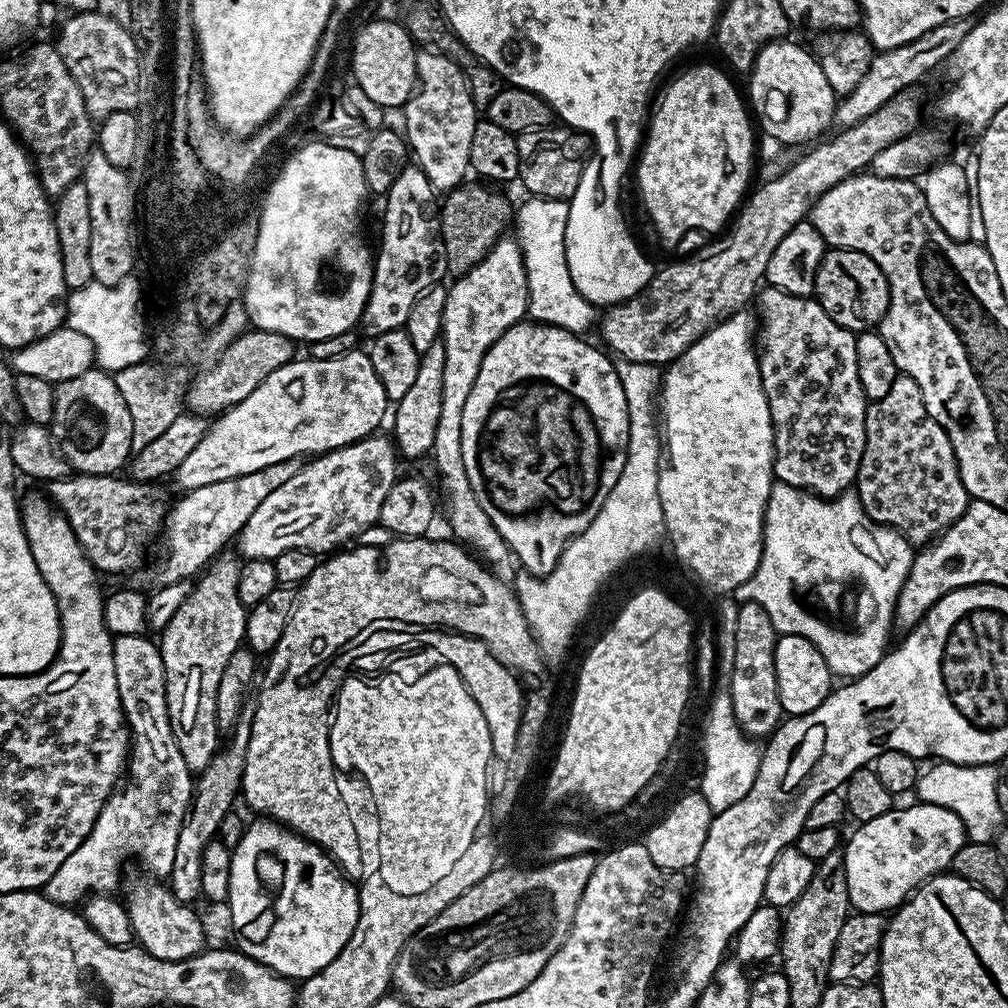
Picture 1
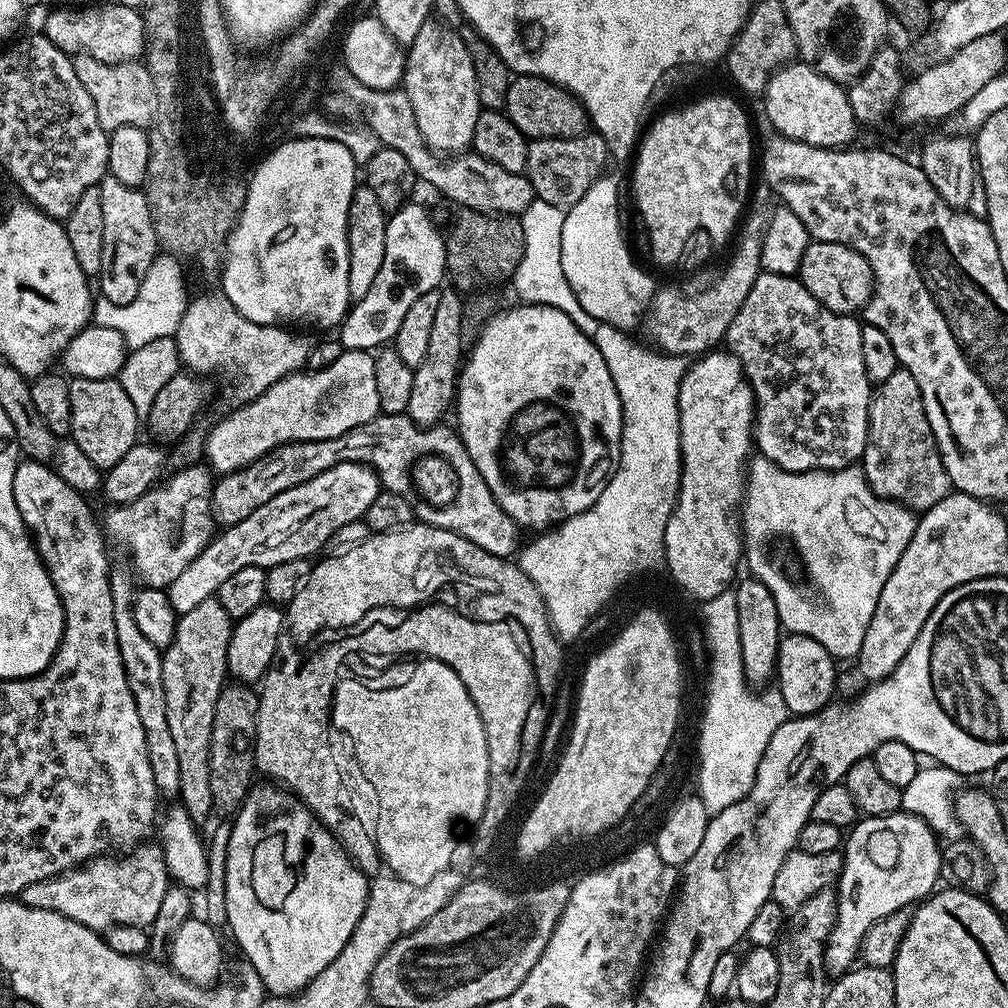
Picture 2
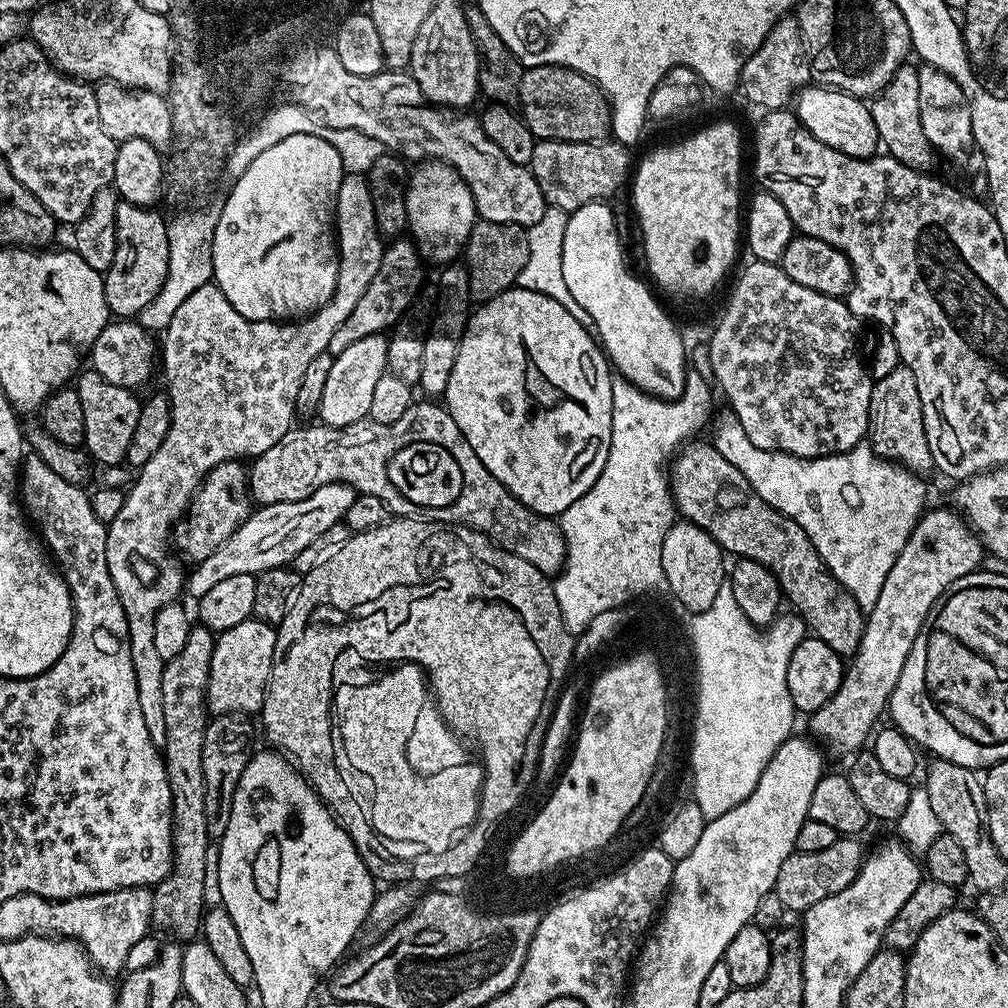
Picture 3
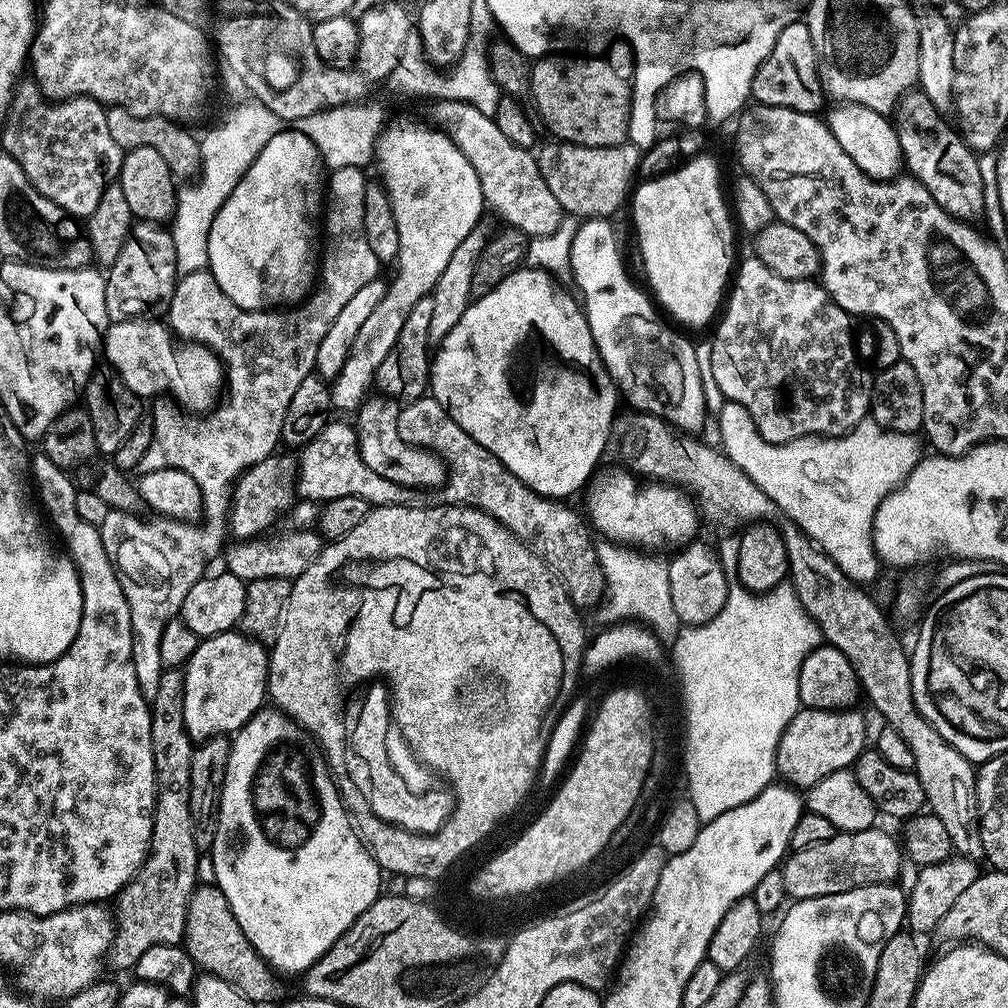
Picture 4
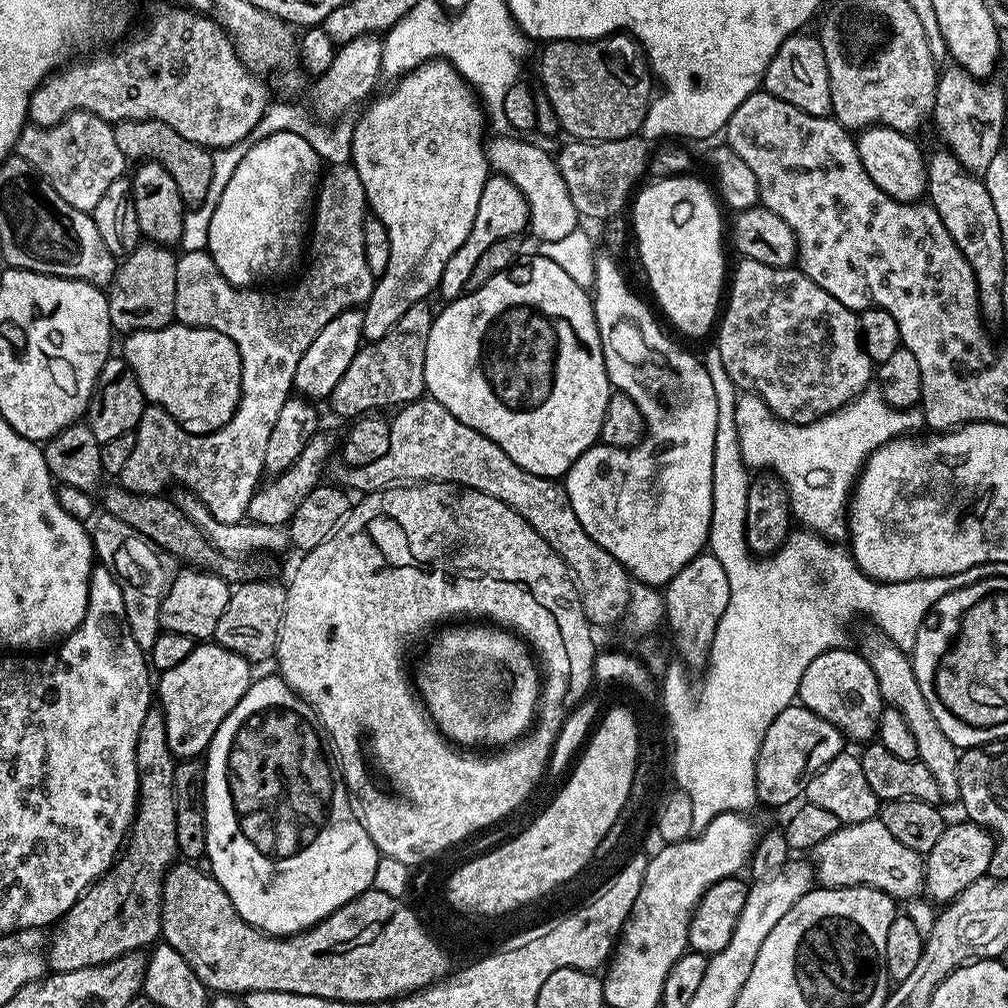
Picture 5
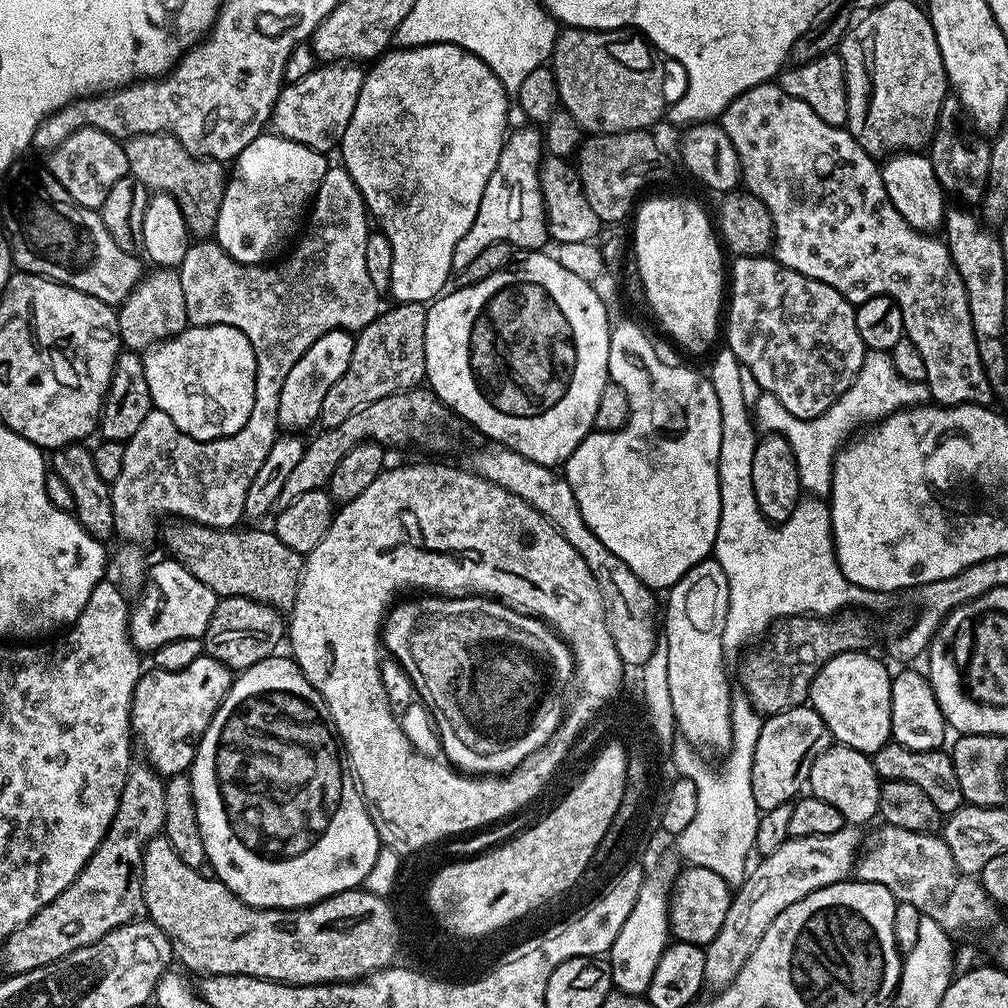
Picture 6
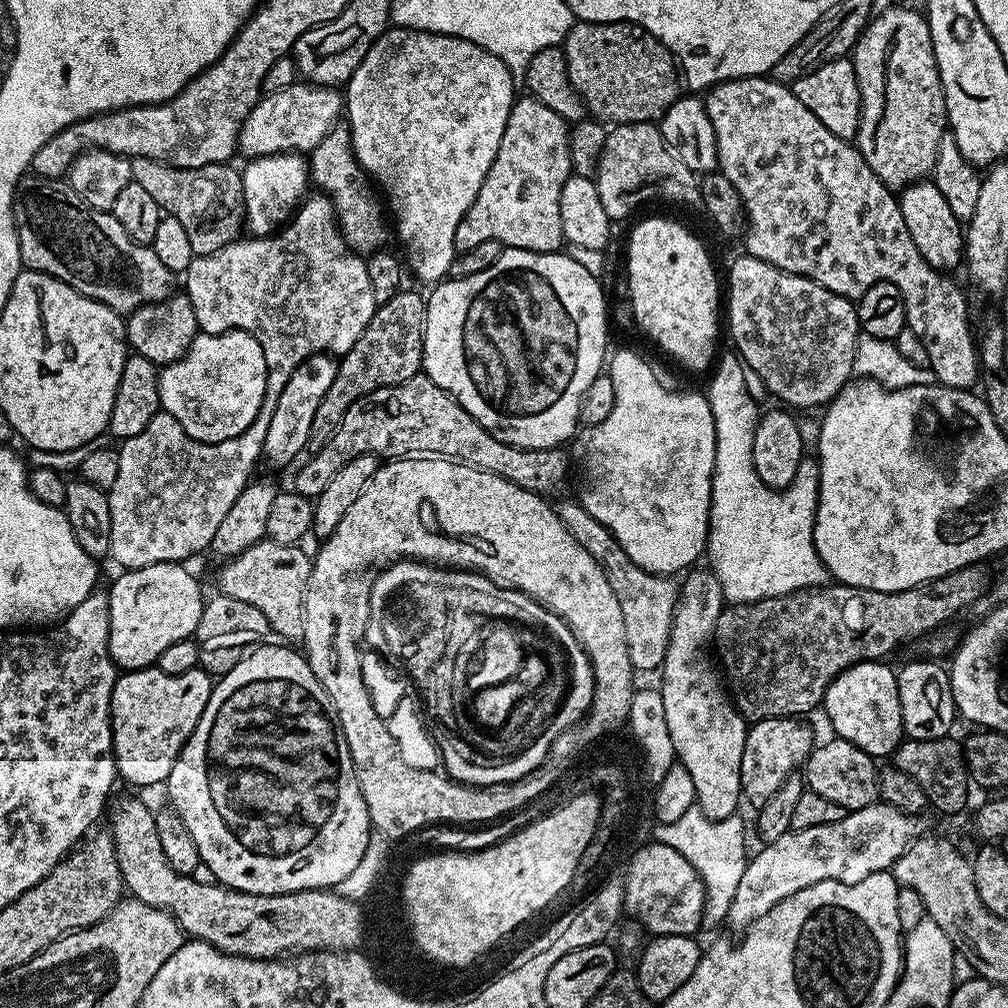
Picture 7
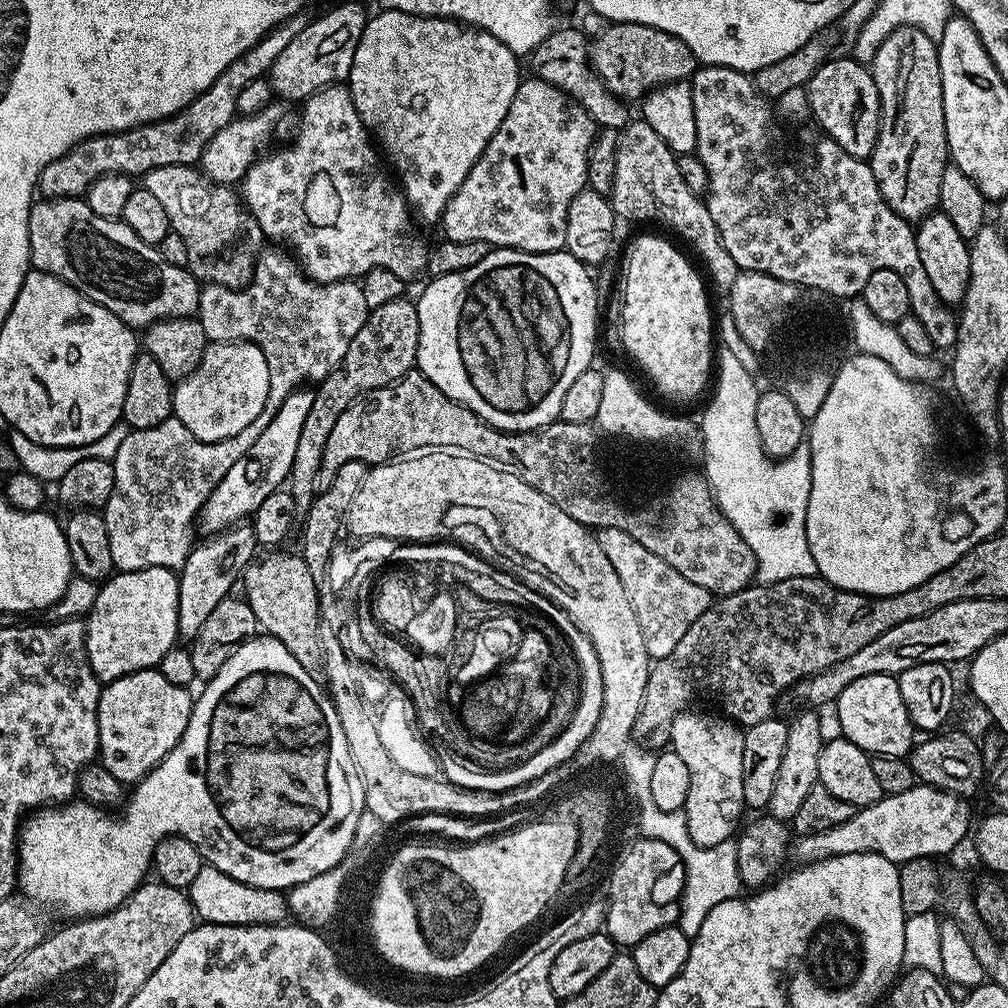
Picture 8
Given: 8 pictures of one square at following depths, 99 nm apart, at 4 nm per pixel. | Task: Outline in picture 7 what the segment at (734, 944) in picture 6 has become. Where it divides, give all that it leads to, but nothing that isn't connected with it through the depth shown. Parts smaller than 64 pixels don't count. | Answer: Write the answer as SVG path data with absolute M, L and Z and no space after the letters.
M883 802L866 806L857 812L848 812L838 822L830 826L810 826L810 830L798 830L782 834L772 844L764 844L761 852L749 859L746 870L742 874L742 882L738 882L738 891L734 893L734 902L730 902L730 910L726 921L727 927L746 930L755 920L762 918L778 902L790 898L790 894L798 894L798 890L806 890L806 886L814 886L814 882L841 880L847 884L862 882L875 872L891 869L896 859L921 836L926 828L920 825L921 817L911 812L903 812Z

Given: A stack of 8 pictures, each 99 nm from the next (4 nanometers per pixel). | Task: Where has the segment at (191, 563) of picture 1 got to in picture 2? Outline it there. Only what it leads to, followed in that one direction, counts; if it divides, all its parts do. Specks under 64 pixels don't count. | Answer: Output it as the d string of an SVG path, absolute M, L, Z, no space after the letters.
M381 414L371 419L369 423L363 423L362 426L354 427L353 430L339 435L338 438L282 444L244 468L225 473L213 485L213 517L219 523L221 521L221 525L224 526L237 524L243 518L248 518L258 506L265 505L278 494L301 485L302 482L332 469L342 461L367 464L368 467L377 471L380 464L376 464L376 460L372 460L372 456L368 456L368 452L364 452L364 448L368 448L368 440L360 440L360 436L356 436L356 432L364 432L364 436L372 436L372 444L374 442L382 444L384 452L390 452L390 450L386 450L388 444L400 444L400 452L404 452L406 456L414 456L416 460L420 460L424 456L440 456L442 459L448 460L450 466L454 466L454 474L458 478L458 494L449 504L426 502L426 498L419 496L412 504L413 517L419 523L428 524L431 528L456 532L462 538L474 542L474 546L495 556L511 557L522 544L520 525L508 517L506 510L502 510L502 506L498 506L496 495L492 493L490 486L486 486L482 474L478 474L464 441L453 429L451 432L450 429L444 427L422 428L407 414L399 416Z

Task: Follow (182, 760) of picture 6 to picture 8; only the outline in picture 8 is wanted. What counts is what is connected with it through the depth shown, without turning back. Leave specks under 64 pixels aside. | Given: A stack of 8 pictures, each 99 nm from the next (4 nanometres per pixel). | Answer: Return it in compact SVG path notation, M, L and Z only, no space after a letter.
M144 668L141 672L131 672L129 676L123 676L117 680L109 680L100 689L98 698L98 753L99 763L103 764L114 778L118 778L125 786L135 785L151 768L157 768L174 750L176 743L182 738L186 730L186 722L190 722L194 696L188 688L178 686L162 678L162 674L156 668Z

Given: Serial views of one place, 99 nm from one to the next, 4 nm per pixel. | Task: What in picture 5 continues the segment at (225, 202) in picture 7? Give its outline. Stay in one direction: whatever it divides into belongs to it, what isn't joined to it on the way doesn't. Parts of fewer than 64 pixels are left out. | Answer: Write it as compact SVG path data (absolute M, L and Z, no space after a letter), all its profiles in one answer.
M124 120L115 125L114 139L118 142L118 150L122 150L122 154L129 161L152 160L166 166L170 178L174 178L174 183L178 185L185 205L197 206L203 203L207 191L210 190L212 152L209 149L182 138L178 130L157 120Z

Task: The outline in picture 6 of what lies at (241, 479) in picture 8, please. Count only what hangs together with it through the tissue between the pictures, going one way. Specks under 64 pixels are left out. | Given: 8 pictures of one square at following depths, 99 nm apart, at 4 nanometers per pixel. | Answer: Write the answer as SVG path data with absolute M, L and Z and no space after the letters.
M339 328L333 332L322 334L298 362L286 374L286 382L282 382L282 394L278 398L278 422L284 430L304 430L311 424L315 425L320 418L322 401L326 399L326 393L342 374L346 374L346 366L350 366L350 358L354 354L356 341L353 333Z

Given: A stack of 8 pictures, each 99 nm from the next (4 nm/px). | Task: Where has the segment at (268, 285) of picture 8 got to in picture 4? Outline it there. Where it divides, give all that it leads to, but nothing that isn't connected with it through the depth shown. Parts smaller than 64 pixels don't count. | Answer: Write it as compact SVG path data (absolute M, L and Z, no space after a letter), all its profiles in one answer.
M342 166L341 168L331 169L330 175L327 177L326 207L322 212L322 259L318 264L318 279L310 295L303 302L295 306L285 307L283 310L251 312L245 308L239 308L234 302L230 302L230 298L226 298L226 294L222 294L222 286L218 286L218 282L213 278L211 272L207 270L203 272L185 272L177 279L172 300L168 303L166 323L181 341L204 344L209 350L216 353L221 360L226 362L226 395L211 412L204 415L193 414L181 408L180 405L167 394L161 394L155 397L155 399L151 401L152 413L150 413L150 419L152 421L152 441L150 442L150 450L146 450L146 454L142 454L142 462L140 463L139 471L153 473L154 470L180 469L186 471L186 474L193 476L203 492L204 513L216 522L218 532L221 535L225 535L228 530L227 516L231 508L231 492L237 477L242 475L250 466L254 466L258 462L269 459L269 457L275 453L272 451L275 450L276 444L279 445L281 443L282 418L286 418L286 409L290 406L290 398L294 398L294 394L298 390L298 385L302 383L302 378L313 375L316 367L316 359L318 358L318 346L322 346L322 338L326 338L326 330L330 330L330 325L334 322L334 318L338 318L340 311L346 307L346 302L350 302L350 298L354 298L354 294L358 294L358 290L362 290L362 286L366 286L366 282L375 280L381 275L382 266L378 262L378 258L374 258L374 254L370 250L370 242L366 242L366 222L363 221L363 218L366 215L365 193L368 180L364 175L366 175L365 169L355 168L354 166Z

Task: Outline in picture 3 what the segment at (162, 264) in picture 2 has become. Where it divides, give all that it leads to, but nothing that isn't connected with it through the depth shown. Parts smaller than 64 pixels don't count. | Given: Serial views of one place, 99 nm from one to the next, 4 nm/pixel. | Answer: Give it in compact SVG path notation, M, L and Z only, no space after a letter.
M190 210L177 211L176 217L168 220L168 245L170 246L170 258L168 259L168 269L166 270L166 282L162 282L162 290L158 290L158 294L154 298L154 302L150 302L150 306L146 306L146 310L142 310L138 317L141 326L148 329L149 333L160 334L165 328L170 326L170 318L174 318L174 310L178 310L178 306L182 306L182 302L186 302L186 298L190 298L190 294L194 294L194 290L198 290L198 286L206 286L213 283L212 278L212 243L214 242L214 230L216 229L217 213L212 212L186 212Z

